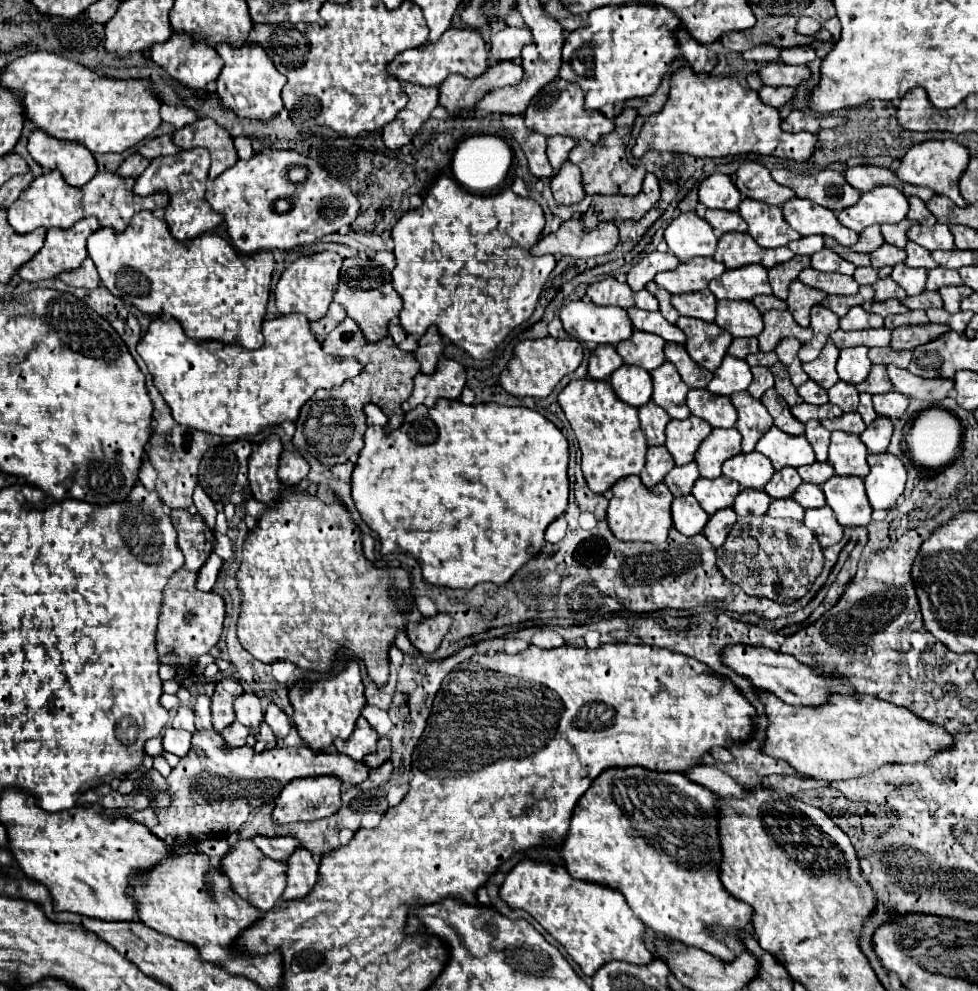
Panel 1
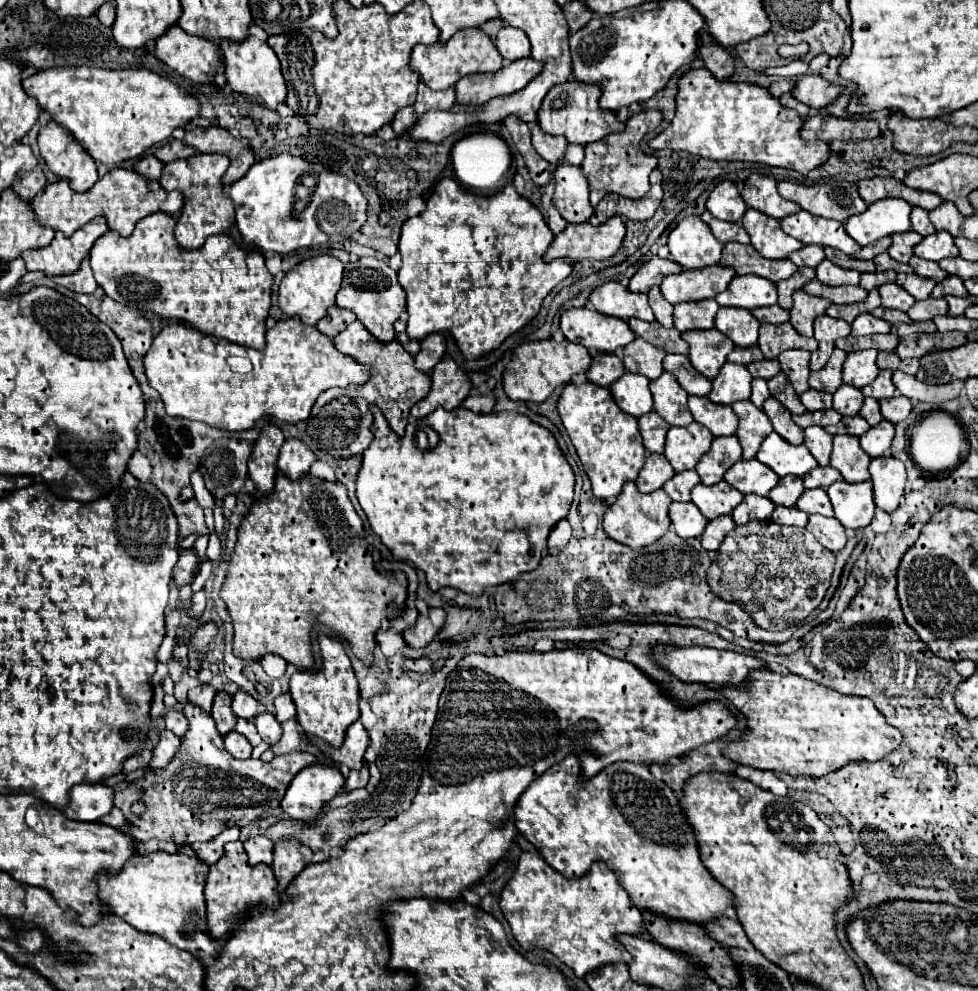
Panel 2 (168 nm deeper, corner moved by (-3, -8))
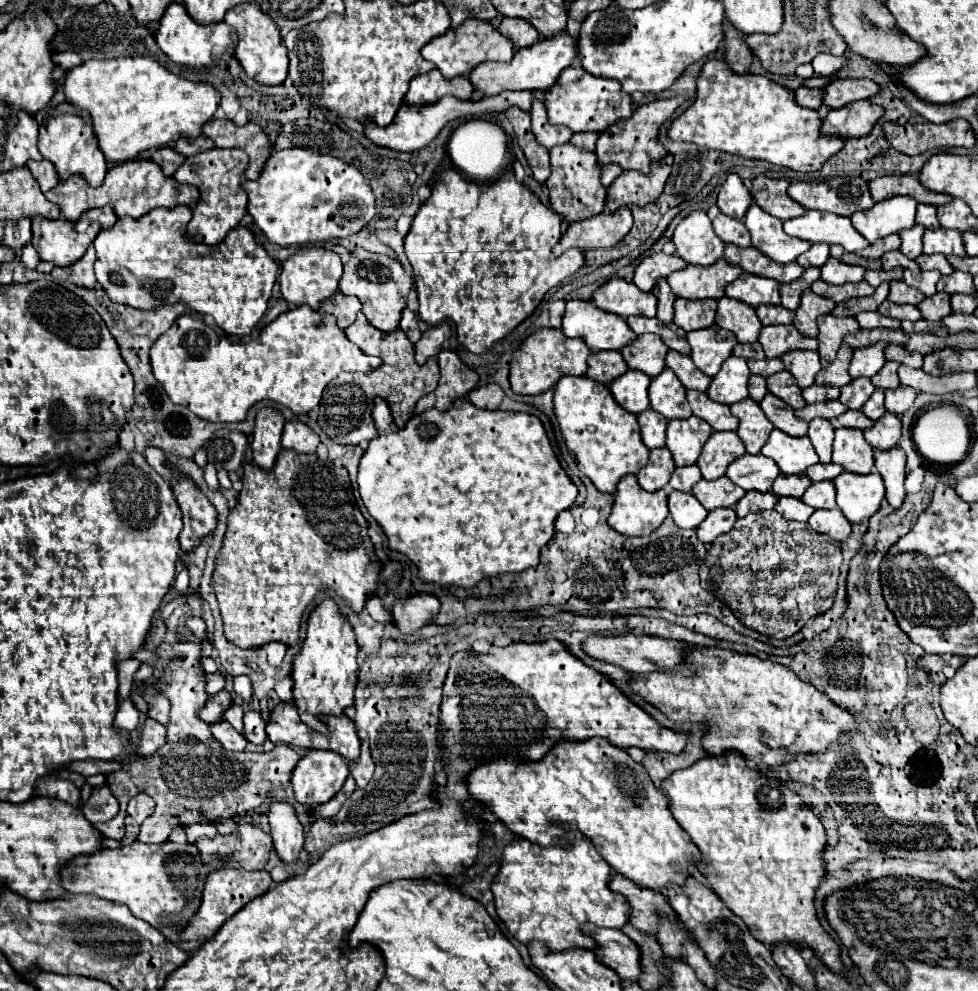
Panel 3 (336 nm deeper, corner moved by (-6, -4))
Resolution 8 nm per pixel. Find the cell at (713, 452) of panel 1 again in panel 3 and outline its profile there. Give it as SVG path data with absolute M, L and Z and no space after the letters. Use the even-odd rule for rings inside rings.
M735 431L713 433L707 439L707 443L703 445L703 451L697 459L703 479L713 481L713 479L723 477L727 467L731 465L731 461L741 457L743 453L745 453L745 445L741 443L741 439Z

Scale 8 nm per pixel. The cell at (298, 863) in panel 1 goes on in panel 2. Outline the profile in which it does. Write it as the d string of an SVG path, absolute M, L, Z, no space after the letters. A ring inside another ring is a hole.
M278 841L274 845L274 875L278 879L280 895L286 895L288 885L296 879L296 875L312 863L312 851L298 841Z

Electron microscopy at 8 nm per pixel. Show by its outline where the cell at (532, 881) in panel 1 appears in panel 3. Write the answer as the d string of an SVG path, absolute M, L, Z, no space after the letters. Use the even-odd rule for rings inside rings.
M579 831L573 833L573 841L569 845L571 845L569 849L561 849L559 845L539 847L527 839L519 839L519 841L515 839L503 849L499 873L491 883L491 891L495 895L495 907L499 919L505 923L509 933L525 945L531 939L539 939L549 949L561 951L569 947L565 935L579 931L579 925L585 921L597 927L623 927L629 921L629 905L625 903L623 897L609 891L611 867L607 867L607 861L601 859L595 847L591 847L591 841L579 835Z

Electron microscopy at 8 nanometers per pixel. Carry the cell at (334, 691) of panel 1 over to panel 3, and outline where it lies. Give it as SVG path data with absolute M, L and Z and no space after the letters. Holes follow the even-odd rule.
M325 597L309 615L307 639L293 659L293 699L301 721L323 733L327 727L319 723L319 715L343 715L343 709L353 705L353 691L357 685L357 653L355 633L347 617L343 617L333 599Z

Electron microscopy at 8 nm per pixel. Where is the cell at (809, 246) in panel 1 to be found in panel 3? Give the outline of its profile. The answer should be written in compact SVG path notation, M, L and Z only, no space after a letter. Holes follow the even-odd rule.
M819 243L819 245L811 245L809 251L799 255L797 263L803 269L807 269L807 267L821 267L827 259L829 259L829 245L827 243Z

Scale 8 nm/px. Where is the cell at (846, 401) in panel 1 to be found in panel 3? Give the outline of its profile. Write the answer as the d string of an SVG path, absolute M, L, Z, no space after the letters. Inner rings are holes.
M853 379L851 383L847 383L843 389L841 389L841 397L839 401L843 405L847 405L849 409L861 409L863 403L871 397L871 393L875 391L875 385L871 383L871 379Z

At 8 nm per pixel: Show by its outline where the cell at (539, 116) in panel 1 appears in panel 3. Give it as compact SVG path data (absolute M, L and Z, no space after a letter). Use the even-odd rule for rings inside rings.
M575 65L561 71L557 83L545 93L545 105L551 123L565 125L573 133L581 133L581 131L601 133L611 123L619 119L627 119L633 113L633 99L631 95L623 93L619 81L587 75L583 67L575 67Z

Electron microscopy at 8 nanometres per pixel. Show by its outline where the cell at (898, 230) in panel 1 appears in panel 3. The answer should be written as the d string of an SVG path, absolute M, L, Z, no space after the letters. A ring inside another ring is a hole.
M915 225L915 227L899 233L899 235L901 235L901 241L903 241L903 243L901 243L901 253L907 255L909 259L917 259L917 257L923 253L923 249L921 249L923 231L925 231L923 225Z

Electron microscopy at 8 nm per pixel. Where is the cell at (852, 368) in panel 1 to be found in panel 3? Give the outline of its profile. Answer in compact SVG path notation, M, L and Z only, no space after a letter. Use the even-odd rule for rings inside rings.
M879 341L875 345L857 349L851 359L851 365L849 365L849 375L853 379L855 377L873 377L885 365L885 355L883 355L885 347L887 347L887 343Z

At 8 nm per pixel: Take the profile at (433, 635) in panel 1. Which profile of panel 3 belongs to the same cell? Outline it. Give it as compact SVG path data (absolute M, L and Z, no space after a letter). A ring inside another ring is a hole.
M417 593L417 595L409 595L407 599L395 599L393 601L393 621L399 627L401 633L415 633L419 631L425 623L429 623L437 613L439 613L439 599L435 595L429 593Z

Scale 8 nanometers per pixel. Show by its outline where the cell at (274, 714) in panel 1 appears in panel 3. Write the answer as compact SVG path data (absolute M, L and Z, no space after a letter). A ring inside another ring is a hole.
M247 711L243 717L243 737L253 745L263 745L267 739L265 735L265 721L261 719L259 711Z

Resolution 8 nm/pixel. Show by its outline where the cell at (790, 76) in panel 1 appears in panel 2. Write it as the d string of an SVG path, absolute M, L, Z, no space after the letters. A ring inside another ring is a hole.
M802 75L790 93L800 103L820 109L838 97L840 87L824 81L820 75Z

